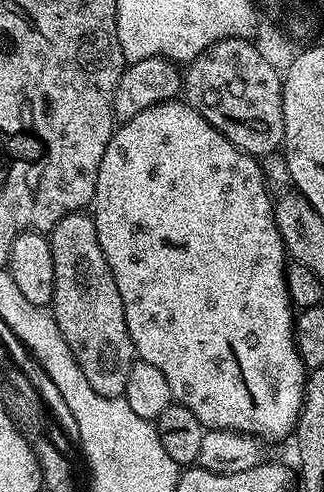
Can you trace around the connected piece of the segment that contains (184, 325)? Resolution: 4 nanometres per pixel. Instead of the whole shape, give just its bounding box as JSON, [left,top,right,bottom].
[91,100,307,442]

